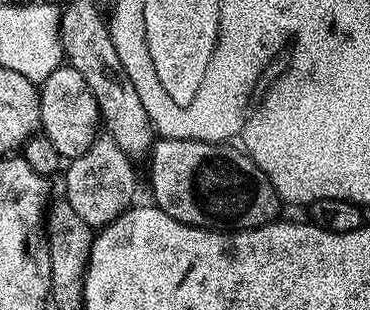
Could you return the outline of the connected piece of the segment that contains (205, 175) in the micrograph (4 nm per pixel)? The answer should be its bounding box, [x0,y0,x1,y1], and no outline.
[148,138,280,231]

